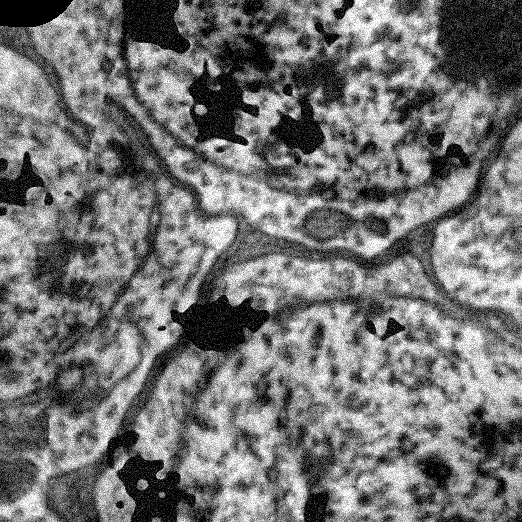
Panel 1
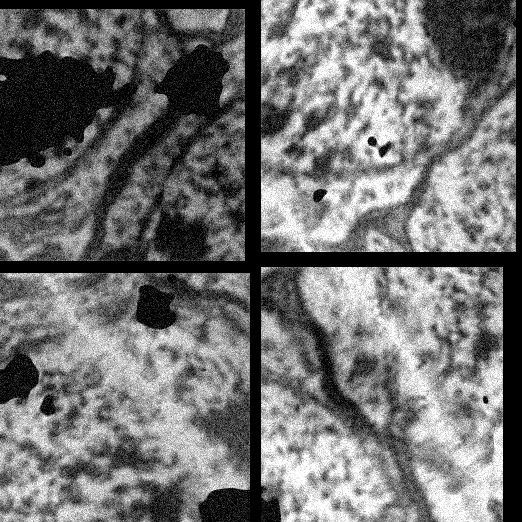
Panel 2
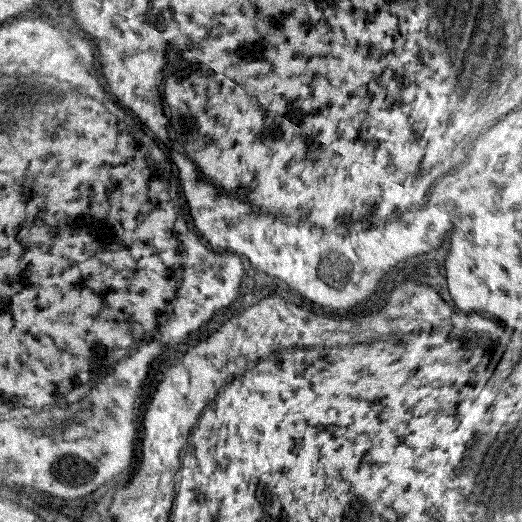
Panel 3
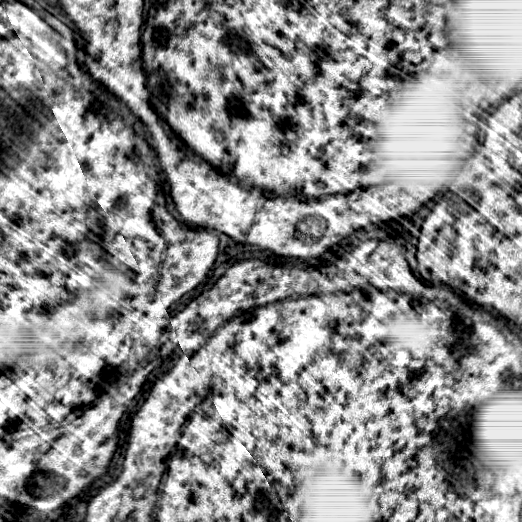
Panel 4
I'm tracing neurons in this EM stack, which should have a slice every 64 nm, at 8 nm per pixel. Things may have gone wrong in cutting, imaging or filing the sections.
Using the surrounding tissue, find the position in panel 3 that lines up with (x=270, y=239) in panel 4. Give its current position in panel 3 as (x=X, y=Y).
(x=292, y=273)

